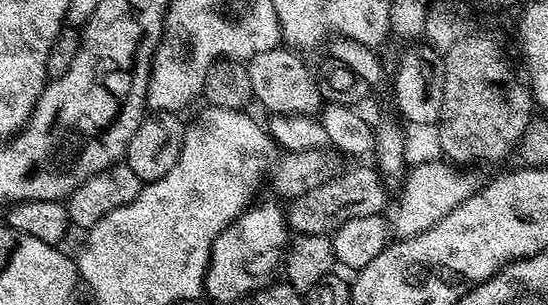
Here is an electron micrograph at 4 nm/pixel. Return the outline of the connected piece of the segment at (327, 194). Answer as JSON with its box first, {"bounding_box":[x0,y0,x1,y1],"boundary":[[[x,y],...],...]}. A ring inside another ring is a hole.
{"bounding_box":[285,166,387,236],"boundary":[[[359,166],[344,174],[336,173],[317,188],[309,188],[303,194],[294,195],[290,199],[291,207],[288,205],[285,210],[288,231],[292,235],[330,236],[337,228],[341,228],[341,224],[349,224],[349,220],[383,214],[387,206],[387,190],[383,187],[385,182],[377,169],[368,166]]]}

